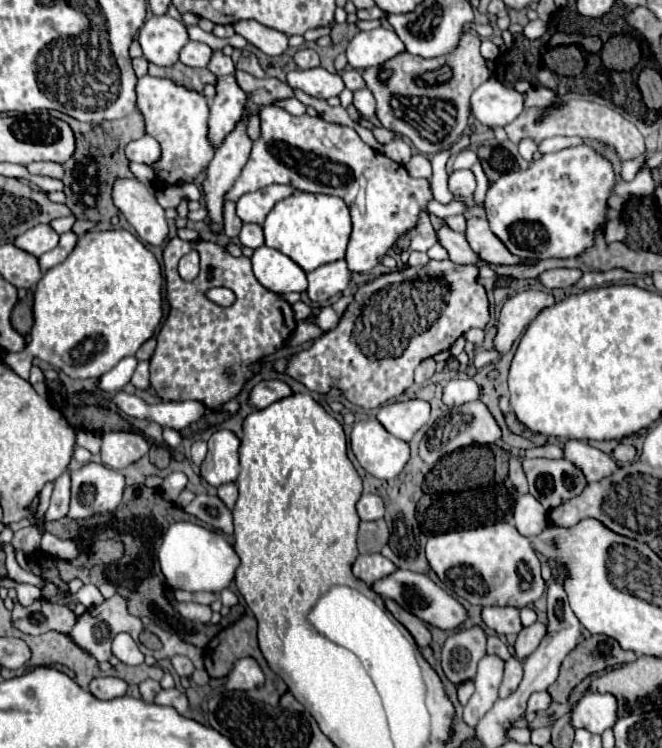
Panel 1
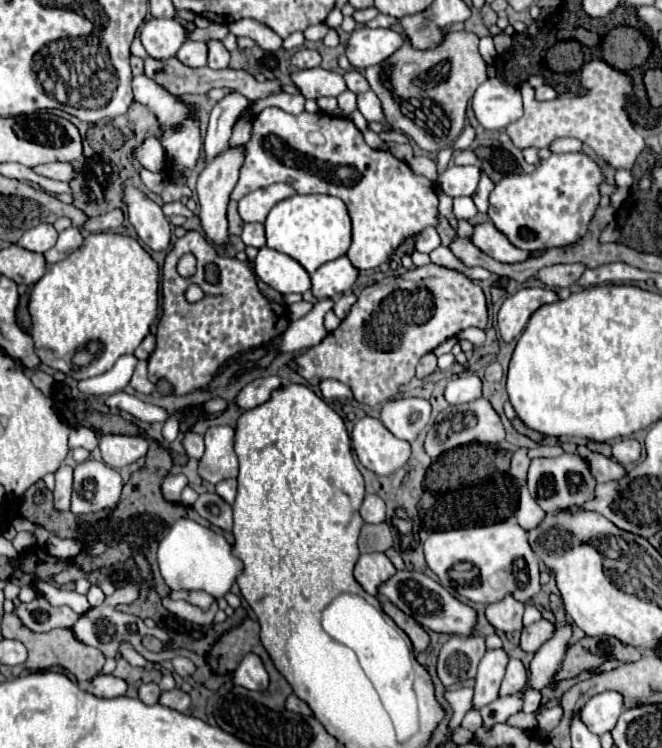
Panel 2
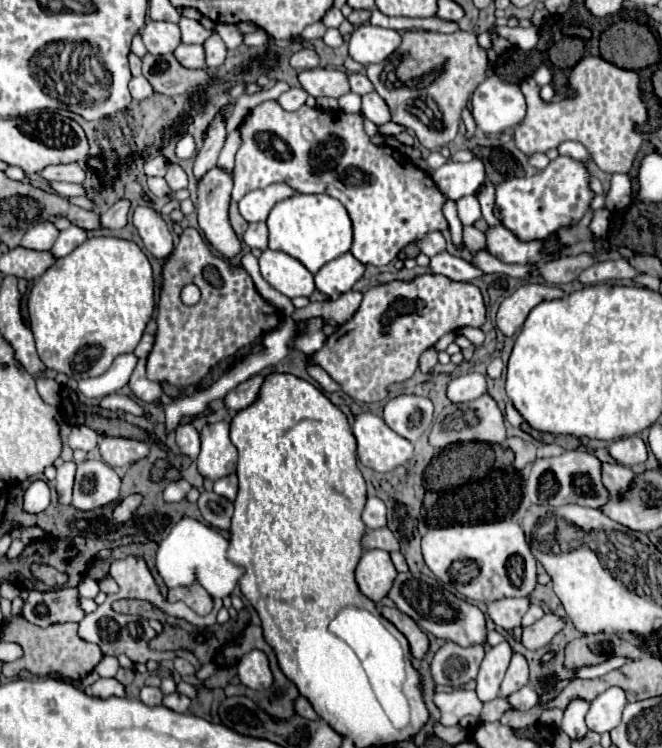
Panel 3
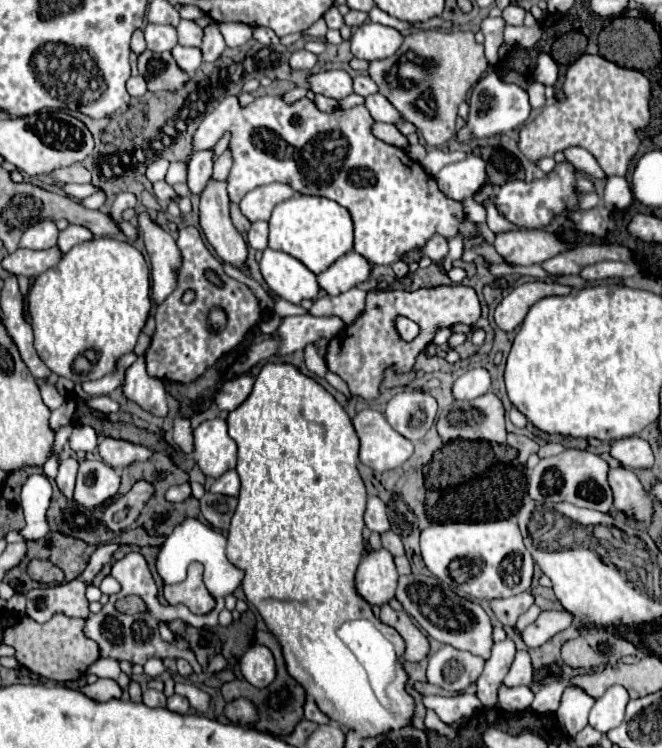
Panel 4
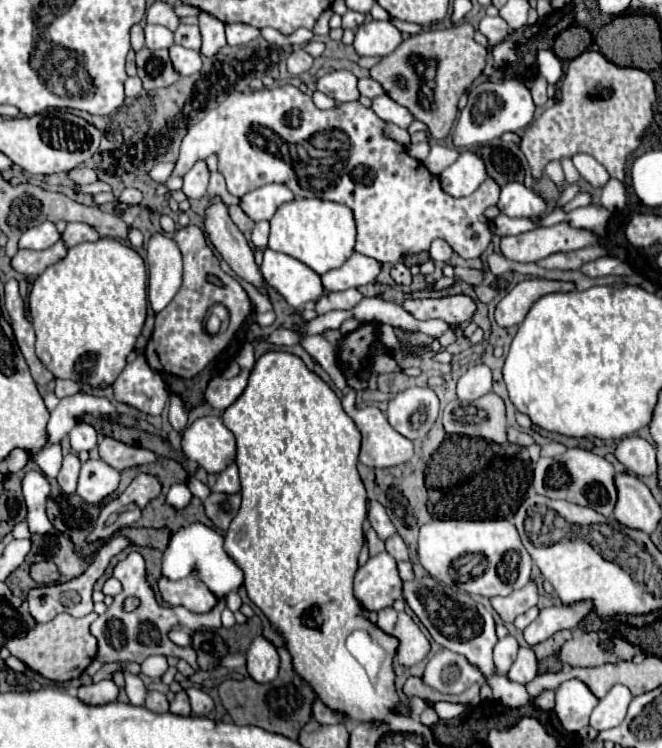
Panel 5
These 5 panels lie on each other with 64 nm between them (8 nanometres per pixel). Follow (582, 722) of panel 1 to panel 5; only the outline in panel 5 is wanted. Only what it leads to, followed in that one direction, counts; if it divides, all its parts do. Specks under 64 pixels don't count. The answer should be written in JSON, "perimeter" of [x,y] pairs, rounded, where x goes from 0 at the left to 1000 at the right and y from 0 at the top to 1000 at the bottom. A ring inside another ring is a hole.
{"perimeter":[[[931,914],[924,917],[924,922],[903,939],[903,944],[897,947],[894,957],[891,957],[891,971],[897,976],[918,976],[927,971],[937,971],[940,963],[946,960],[946,949],[949,941],[955,939],[955,928],[946,917]]]}

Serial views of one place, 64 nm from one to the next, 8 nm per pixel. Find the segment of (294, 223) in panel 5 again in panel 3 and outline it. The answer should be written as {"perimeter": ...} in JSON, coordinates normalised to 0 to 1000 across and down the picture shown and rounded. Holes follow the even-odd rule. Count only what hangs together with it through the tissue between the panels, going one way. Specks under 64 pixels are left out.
{"perimeter":[[[444,259],[417,273],[405,289],[408,332],[453,348],[471,366],[492,350],[523,340],[532,329],[532,297],[523,278],[492,259]]]}

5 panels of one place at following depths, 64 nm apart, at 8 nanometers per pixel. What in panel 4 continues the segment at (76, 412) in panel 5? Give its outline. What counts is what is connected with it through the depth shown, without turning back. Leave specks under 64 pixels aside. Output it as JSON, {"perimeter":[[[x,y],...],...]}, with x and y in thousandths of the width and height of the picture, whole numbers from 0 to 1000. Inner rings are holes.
{"perimeter":[[[145,529],[145,532],[130,532],[127,540],[133,545],[142,545],[148,551],[157,551],[157,553],[166,553],[166,551],[178,551],[178,540],[166,532],[166,529]],[[100,535],[91,545],[85,545],[85,548],[79,551],[79,559],[76,559],[76,572],[85,578],[85,575],[91,575],[94,570],[106,570],[106,561],[109,561],[112,548],[115,548],[118,540],[121,540],[118,535]]]}

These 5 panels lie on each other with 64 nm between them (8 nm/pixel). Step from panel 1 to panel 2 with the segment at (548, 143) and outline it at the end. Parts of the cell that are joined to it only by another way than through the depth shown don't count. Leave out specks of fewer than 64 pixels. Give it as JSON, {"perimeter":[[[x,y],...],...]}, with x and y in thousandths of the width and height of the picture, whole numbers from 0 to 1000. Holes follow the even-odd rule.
{"perimeter":[[[846,184],[831,195],[834,203],[879,203],[879,193],[870,184]]]}

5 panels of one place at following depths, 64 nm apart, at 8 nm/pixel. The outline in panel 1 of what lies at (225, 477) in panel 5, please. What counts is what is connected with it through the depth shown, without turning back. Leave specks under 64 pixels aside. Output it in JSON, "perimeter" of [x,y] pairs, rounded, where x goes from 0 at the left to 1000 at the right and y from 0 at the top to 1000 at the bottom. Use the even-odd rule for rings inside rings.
{"perimeter":[[[344,644],[344,647],[329,650],[329,663],[332,663],[332,668],[335,668],[344,679],[353,679],[353,671],[356,671],[356,666],[360,666],[360,652],[356,652],[356,647],[353,647],[353,644]]]}

